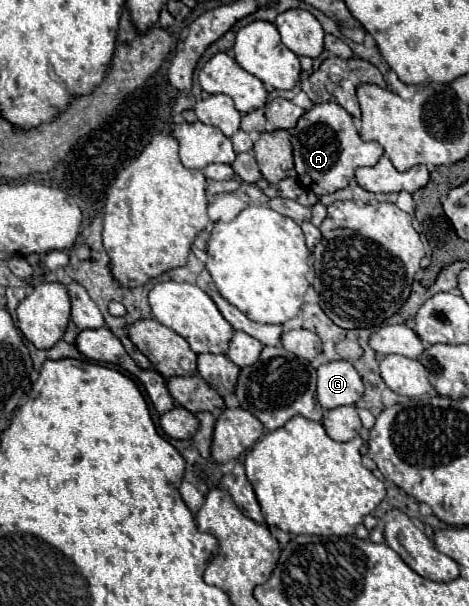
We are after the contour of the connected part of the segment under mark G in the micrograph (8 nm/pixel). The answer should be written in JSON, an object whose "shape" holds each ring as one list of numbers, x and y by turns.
{"shape":[[331,361,317,369,317,399,323,409,355,405,363,397,363,381,349,361]]}

